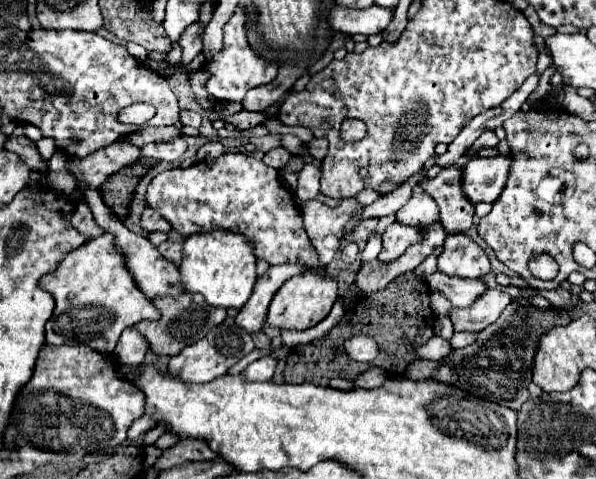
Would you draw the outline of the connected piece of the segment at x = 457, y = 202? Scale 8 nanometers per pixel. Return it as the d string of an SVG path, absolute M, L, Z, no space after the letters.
M449 167L445 171L439 171L433 181L425 177L421 183L421 187L437 201L441 225L447 233L463 233L473 223L475 211L461 191L461 177L461 167Z

